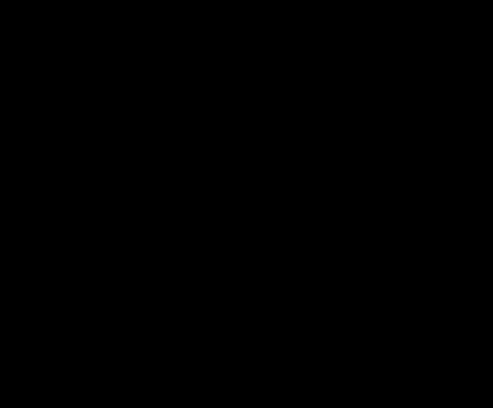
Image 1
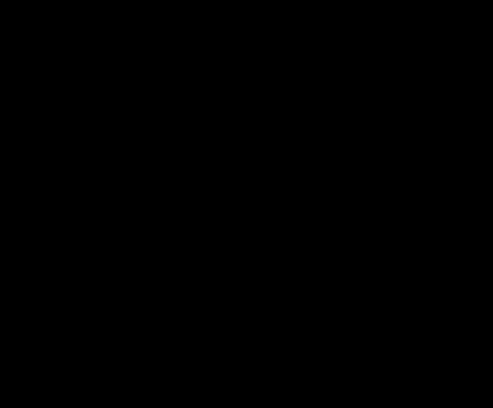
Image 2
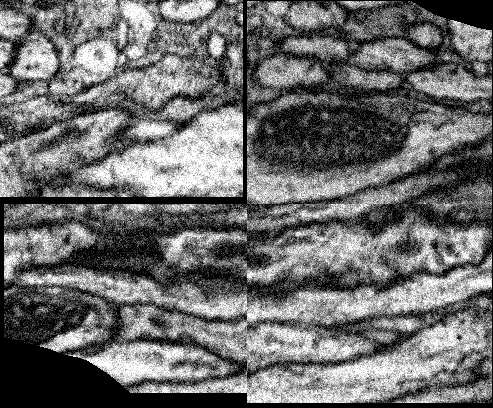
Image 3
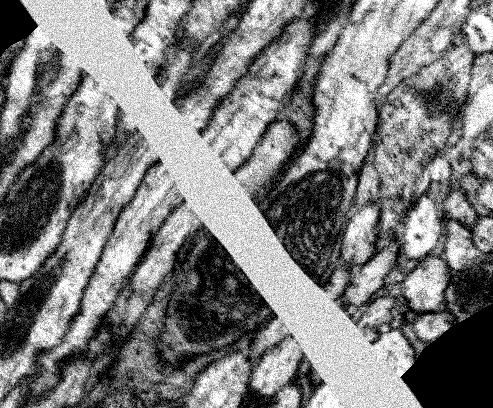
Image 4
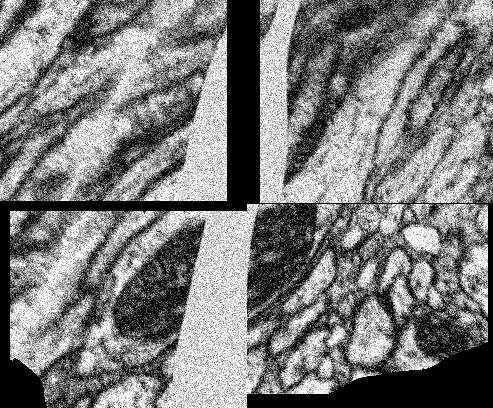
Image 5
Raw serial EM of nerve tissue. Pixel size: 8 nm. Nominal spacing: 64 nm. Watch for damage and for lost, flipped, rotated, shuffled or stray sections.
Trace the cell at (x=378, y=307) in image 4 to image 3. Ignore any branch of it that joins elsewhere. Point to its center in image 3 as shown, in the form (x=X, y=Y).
(x=309, y=17)

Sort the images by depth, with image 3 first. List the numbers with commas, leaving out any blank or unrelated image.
3, 5, 4

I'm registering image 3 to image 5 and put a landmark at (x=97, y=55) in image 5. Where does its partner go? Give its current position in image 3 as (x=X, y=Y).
(x=219, y=340)

